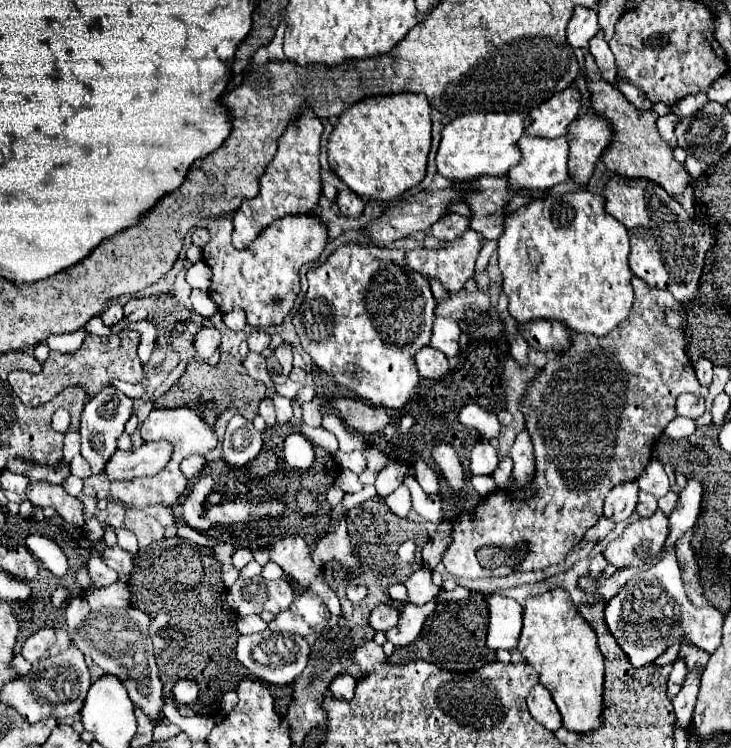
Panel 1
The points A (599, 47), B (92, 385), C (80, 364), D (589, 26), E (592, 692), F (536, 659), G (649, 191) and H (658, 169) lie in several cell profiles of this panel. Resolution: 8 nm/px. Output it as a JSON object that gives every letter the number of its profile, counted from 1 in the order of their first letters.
{"A":1,"B":2,"C":2,"D":3,"E":4,"F":4,"G":5,"H":6}

